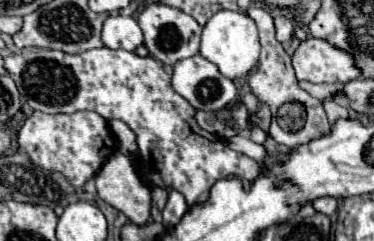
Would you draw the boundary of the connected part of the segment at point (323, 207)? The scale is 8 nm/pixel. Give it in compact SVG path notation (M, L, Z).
M319 198L313 202L313 208L325 216L331 216L335 210L337 210L337 200L335 198Z

